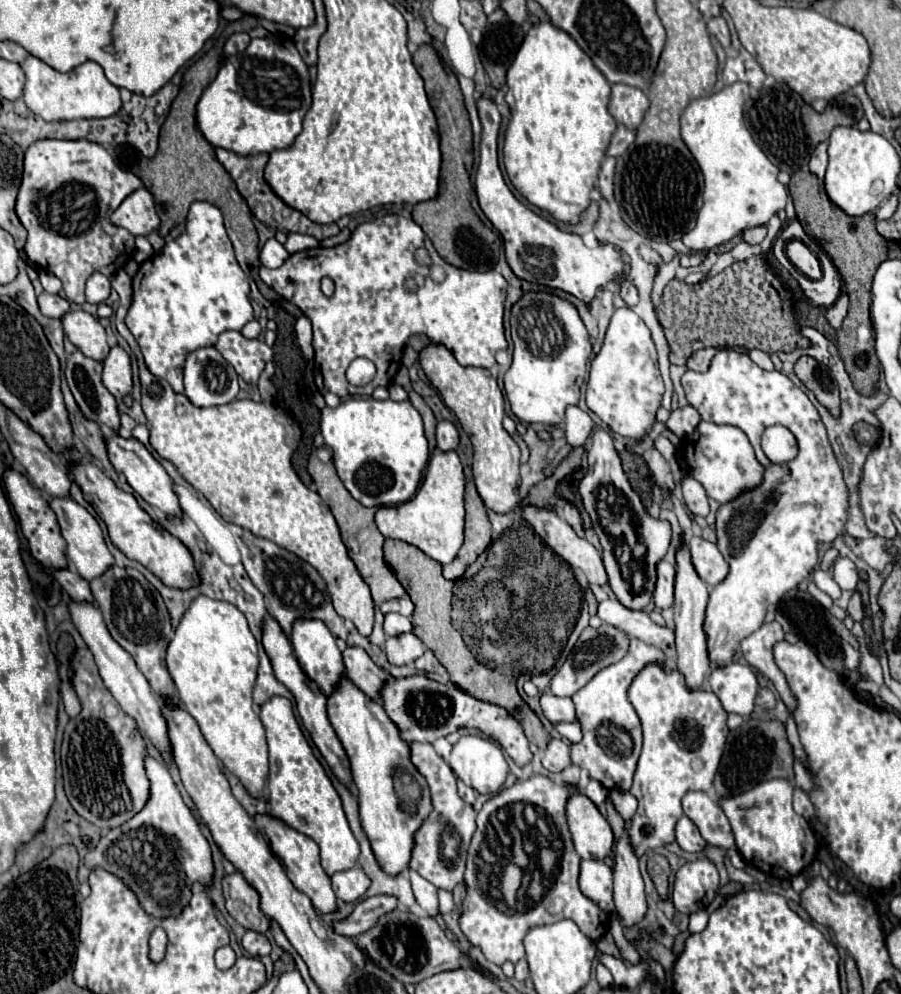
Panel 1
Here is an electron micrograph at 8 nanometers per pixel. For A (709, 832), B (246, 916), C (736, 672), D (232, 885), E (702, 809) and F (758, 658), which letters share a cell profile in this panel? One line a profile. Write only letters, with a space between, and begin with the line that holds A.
A E
B D
C
F

